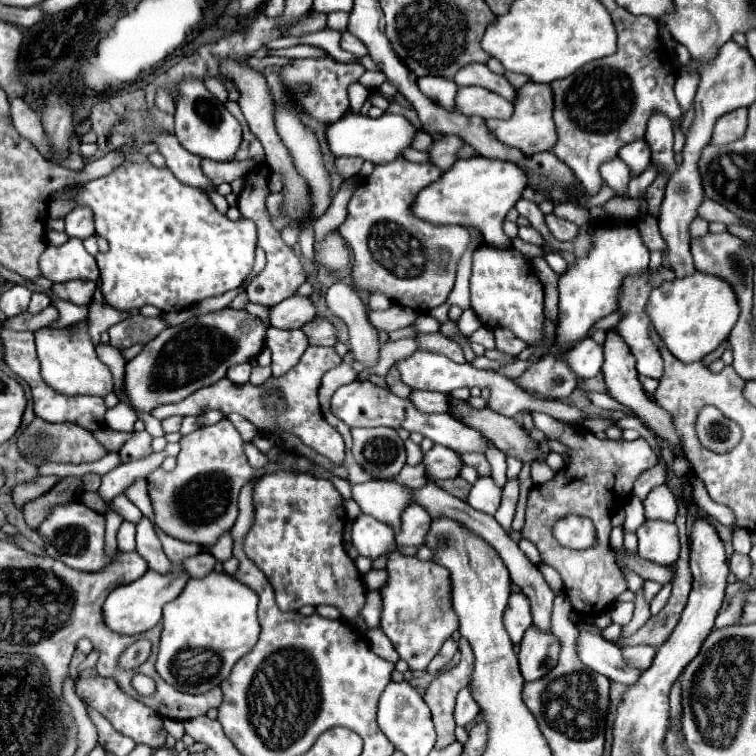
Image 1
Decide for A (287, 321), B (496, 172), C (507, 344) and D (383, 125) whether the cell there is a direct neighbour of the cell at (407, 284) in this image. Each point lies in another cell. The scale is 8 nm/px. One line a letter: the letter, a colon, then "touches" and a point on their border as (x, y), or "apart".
A: apart
B: touches (426, 219)
C: apart
D: touches (389, 161)

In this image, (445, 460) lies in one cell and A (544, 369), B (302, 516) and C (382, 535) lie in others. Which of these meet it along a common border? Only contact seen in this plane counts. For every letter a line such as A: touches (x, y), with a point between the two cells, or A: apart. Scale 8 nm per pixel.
A: apart
B: apart
C: apart

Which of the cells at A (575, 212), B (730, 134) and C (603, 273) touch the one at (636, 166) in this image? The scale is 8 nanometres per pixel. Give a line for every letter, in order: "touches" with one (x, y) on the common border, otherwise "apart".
A: apart
B: apart
C: apart

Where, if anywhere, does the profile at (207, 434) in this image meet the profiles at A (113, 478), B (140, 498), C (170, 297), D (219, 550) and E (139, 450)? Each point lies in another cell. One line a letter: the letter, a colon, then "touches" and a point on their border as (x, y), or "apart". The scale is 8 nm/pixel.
A: touches (153, 472)
B: touches (150, 500)
C: apart
D: touches (218, 539)
E: apart

